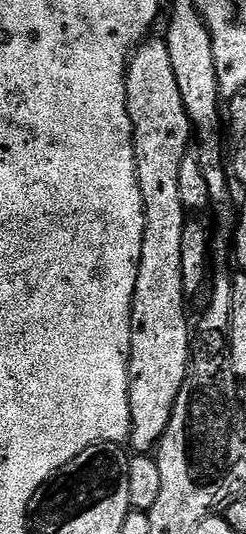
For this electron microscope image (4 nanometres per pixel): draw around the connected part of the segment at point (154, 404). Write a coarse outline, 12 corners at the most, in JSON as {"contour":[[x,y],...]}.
{"contour":[[153,35],[125,70],[145,200],[131,445],[156,450],[191,360],[179,163],[193,124]]}

